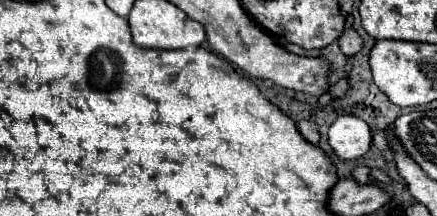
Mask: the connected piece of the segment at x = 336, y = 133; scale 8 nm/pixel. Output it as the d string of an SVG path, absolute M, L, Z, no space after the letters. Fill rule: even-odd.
M353 114L339 116L329 126L329 144L341 160L357 160L371 146L371 128Z

